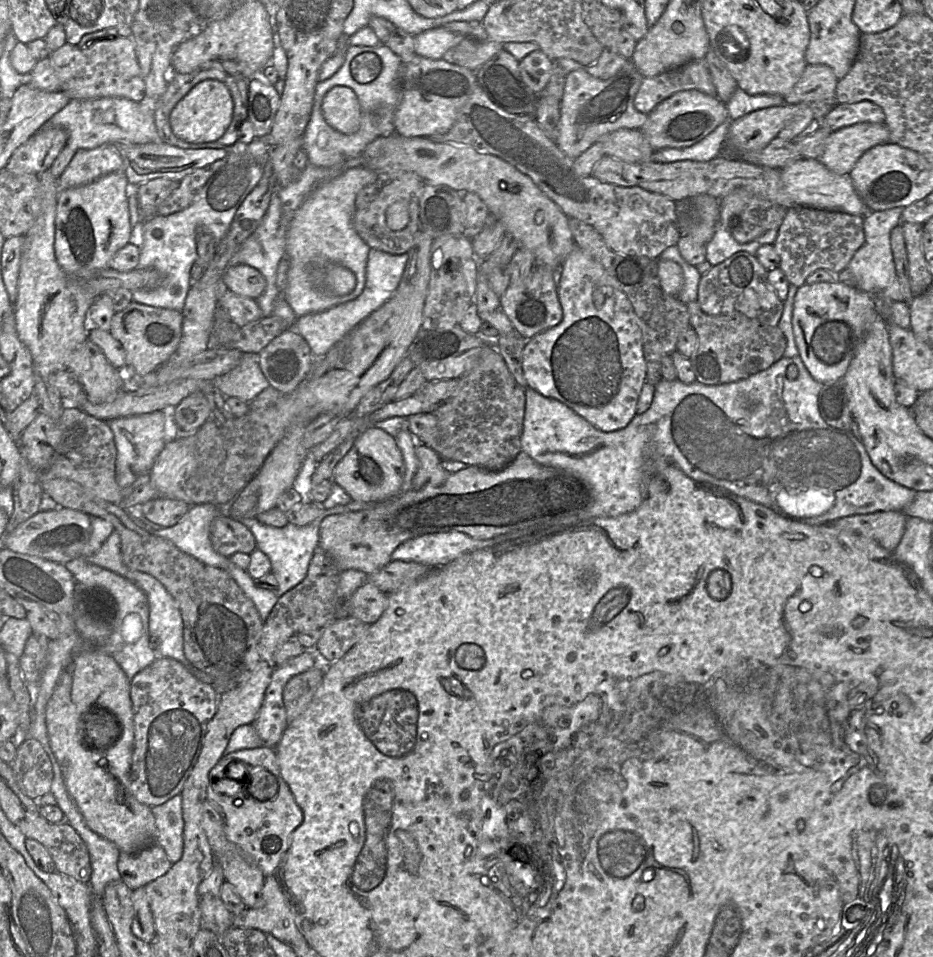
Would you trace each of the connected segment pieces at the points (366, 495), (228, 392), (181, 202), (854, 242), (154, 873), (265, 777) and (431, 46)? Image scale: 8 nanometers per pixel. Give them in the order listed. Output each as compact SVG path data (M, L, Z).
M371 425L359 435L351 449L336 465L333 481L342 487L352 500L377 503L395 496L402 490L404 475L404 460L395 438Z
M242 353L235 368L216 376L211 383L223 396L236 397L246 403L269 387L259 368L259 355L256 353Z
M226 157L195 170L179 181L178 188L158 207L157 215L167 216L189 207L211 176L226 162Z
M808 206L787 208L773 247L780 257L779 268L789 283L799 288L806 283L807 277L818 269L835 274L843 271L864 244L863 220L864 216Z
M157 843L135 853L120 852L118 858L121 880L133 891L163 876L171 866L165 850Z
M261 747L253 749L242 749L223 755L219 760L222 765L237 765L235 769L239 778L233 782L242 781L233 790L223 792L217 787L217 782L208 784L207 800L216 808L223 820L223 828L226 838L234 843L243 853L247 860L257 866L264 876L276 875L276 870L282 860L283 855L288 850L291 835L303 821L303 812L296 803L295 798L284 779L281 776L277 761L275 747Z
M444 27L430 29L414 36L415 53L429 59L443 59L461 39Z

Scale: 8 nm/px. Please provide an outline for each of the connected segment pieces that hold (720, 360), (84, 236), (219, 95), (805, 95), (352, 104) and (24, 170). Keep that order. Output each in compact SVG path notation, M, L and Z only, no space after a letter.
M697 300L686 304L690 326L698 336L695 352L690 357L696 380L705 385L740 381L769 368L783 357L786 338L778 326L769 326L744 314L712 316L706 314Z
M117 171L91 183L61 190L56 207L54 251L66 274L80 277L110 268L114 254L130 242L128 185L125 173Z
M207 79L196 84L173 108L170 125L173 133L189 143L209 143L217 141L228 128L233 113L233 101L225 84Z
M807 65L801 78L783 99L787 104L813 103L835 98L838 79L827 65Z
M335 86L323 98L322 115L336 131L346 135L358 131L361 108L355 93L344 86Z
M62 128L39 130L14 151L5 169L16 175L39 175L50 169L67 138Z

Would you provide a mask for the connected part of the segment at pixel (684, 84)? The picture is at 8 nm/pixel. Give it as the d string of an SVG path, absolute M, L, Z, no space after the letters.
M704 58L690 61L657 76L644 78L635 95L634 106L637 111L648 115L663 100L686 90L698 90L709 96L717 96Z

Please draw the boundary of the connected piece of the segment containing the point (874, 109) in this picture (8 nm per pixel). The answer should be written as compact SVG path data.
M871 101L836 104L821 120L821 126L830 131L857 123L884 123L883 109Z

